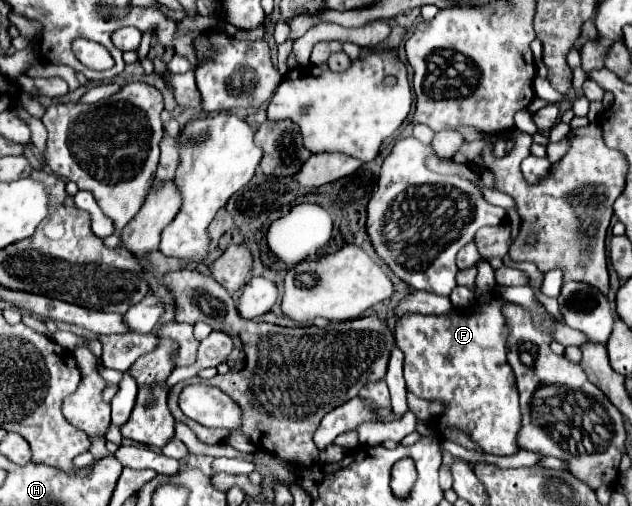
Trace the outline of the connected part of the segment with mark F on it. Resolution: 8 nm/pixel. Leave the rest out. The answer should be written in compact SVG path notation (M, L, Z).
M495 297L487 305L471 305L461 311L455 309L455 313L451 313L449 317L405 313L395 325L395 341L405 353L403 369L407 389L421 399L441 399L447 405L447 411L437 419L439 425L455 425L463 429L477 445L481 445L485 453L515 455L519 451L517 433L521 431L521 413L513 369L505 359L507 327L505 317L501 313L501 305L503 299Z

